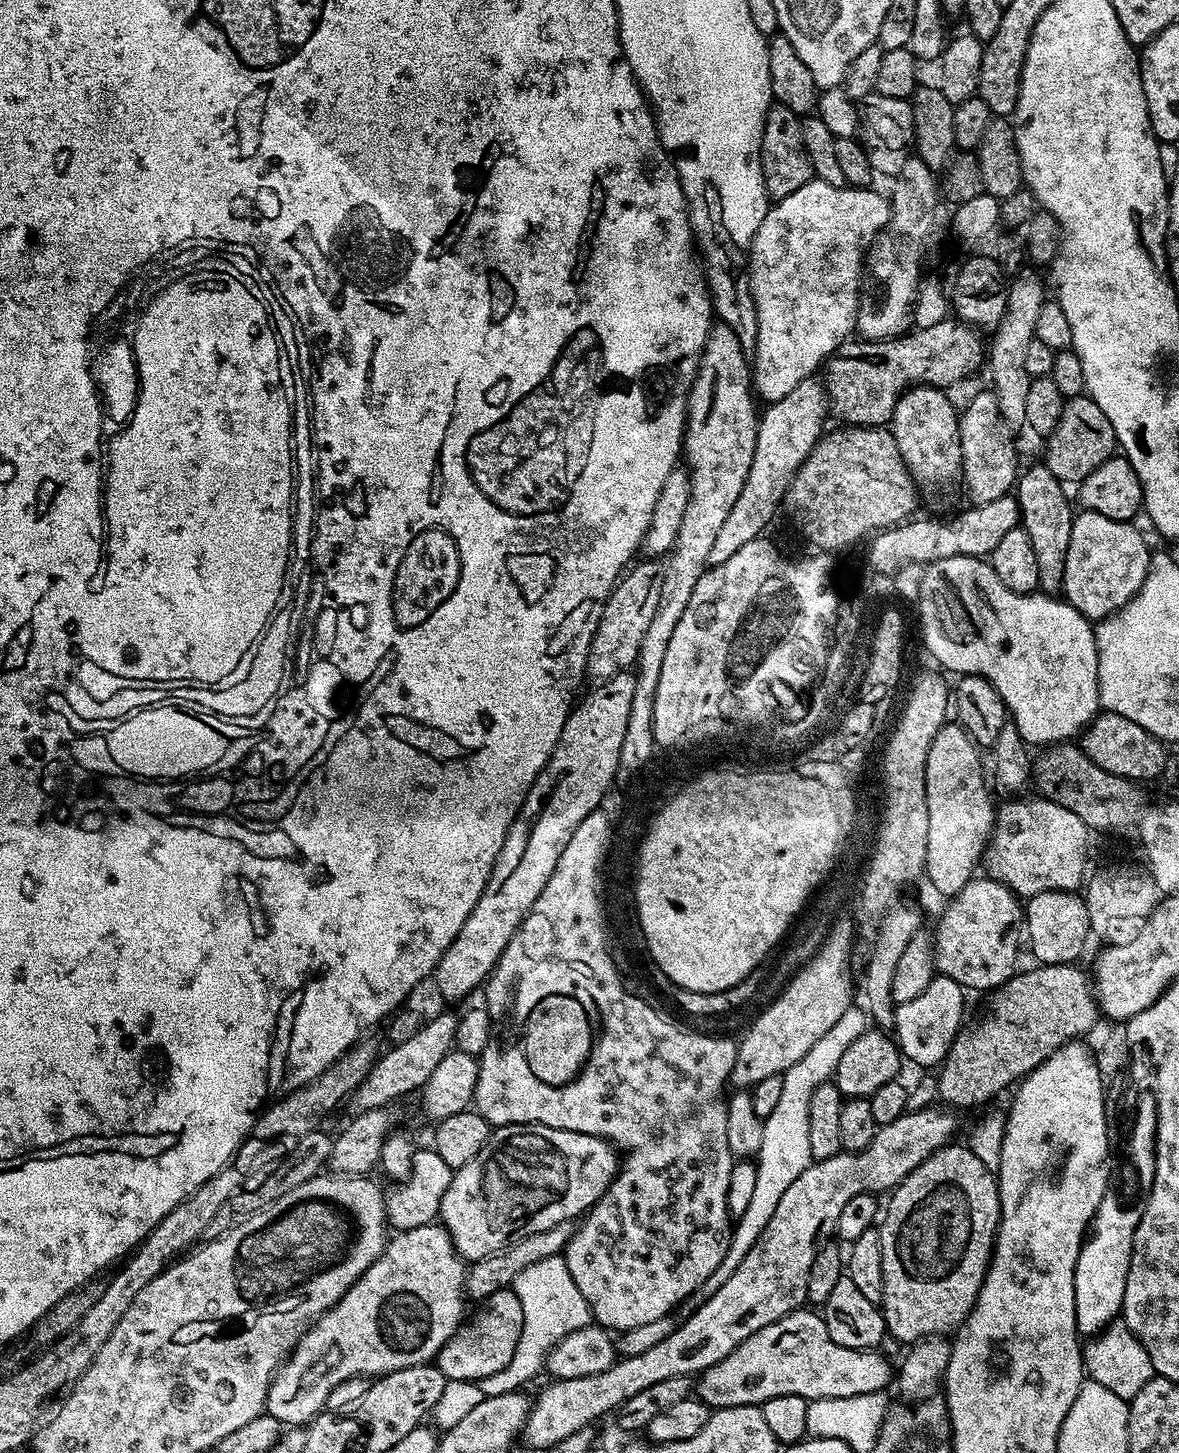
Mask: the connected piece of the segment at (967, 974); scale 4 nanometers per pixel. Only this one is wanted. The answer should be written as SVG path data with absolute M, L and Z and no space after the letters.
M980 874L977 880L965 879L960 886L960 893L947 901L944 913L936 924L934 931L934 968L939 975L954 978L965 990L972 988L976 992L998 990L1007 980L1012 979L1018 971L1016 955L1022 948L1022 925L1024 909L1021 897L1010 891L1005 884Z

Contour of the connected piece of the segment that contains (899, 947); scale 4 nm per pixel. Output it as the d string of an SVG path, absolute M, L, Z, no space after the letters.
M897 902L890 911L881 918L875 929L876 941L872 944L872 953L868 956L868 965L864 968L864 977L859 977L854 988L855 1007L862 1009L865 1016L877 1029L888 1030L896 1023L896 1004L892 994L894 974L898 970L898 961L902 958L910 938L922 931L920 912L912 904Z

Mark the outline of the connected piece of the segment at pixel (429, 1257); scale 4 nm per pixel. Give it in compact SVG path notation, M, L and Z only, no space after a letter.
M433 1222L426 1226L418 1226L414 1230L406 1230L405 1232L396 1232L384 1246L384 1252L379 1258L371 1264L363 1274L358 1278L358 1282L354 1282L354 1286L350 1286L350 1290L346 1290L344 1297L332 1308L327 1308L317 1320L313 1320L310 1327L302 1334L302 1338L296 1344L289 1355L288 1359L281 1363L276 1369L276 1375L270 1382L270 1390L268 1397L264 1403L266 1412L273 1415L282 1426L307 1426L319 1412L325 1411L328 1399L332 1396L332 1391L339 1384L344 1384L347 1380L352 1380L355 1376L368 1376L367 1378L375 1378L384 1376L388 1372L394 1370L402 1370L406 1366L418 1366L419 1364L427 1364L433 1361L442 1350L443 1346L455 1334L457 1328L465 1319L464 1304L466 1305L464 1291L464 1278L466 1275L465 1261L461 1260L456 1247L452 1244L452 1239L447 1230L439 1223Z

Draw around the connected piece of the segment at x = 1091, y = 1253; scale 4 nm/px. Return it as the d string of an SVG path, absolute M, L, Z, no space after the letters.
M1105 1194L1093 1214L1074 1266L1076 1331L1084 1338L1100 1335L1121 1315L1124 1307L1126 1274L1130 1274L1130 1254L1134 1246L1134 1230L1140 1221L1141 1205L1120 1204L1119 1198L1112 1195Z

